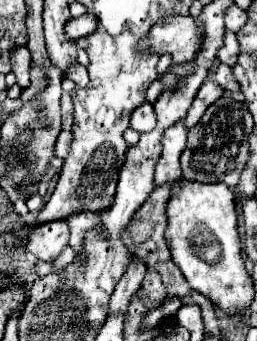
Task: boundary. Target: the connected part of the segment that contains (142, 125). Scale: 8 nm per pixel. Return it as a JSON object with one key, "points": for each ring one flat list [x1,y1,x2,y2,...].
{"points":[[150,102,140,104,136,112,132,112,132,128,136,132,150,132,156,126,156,114]]}

